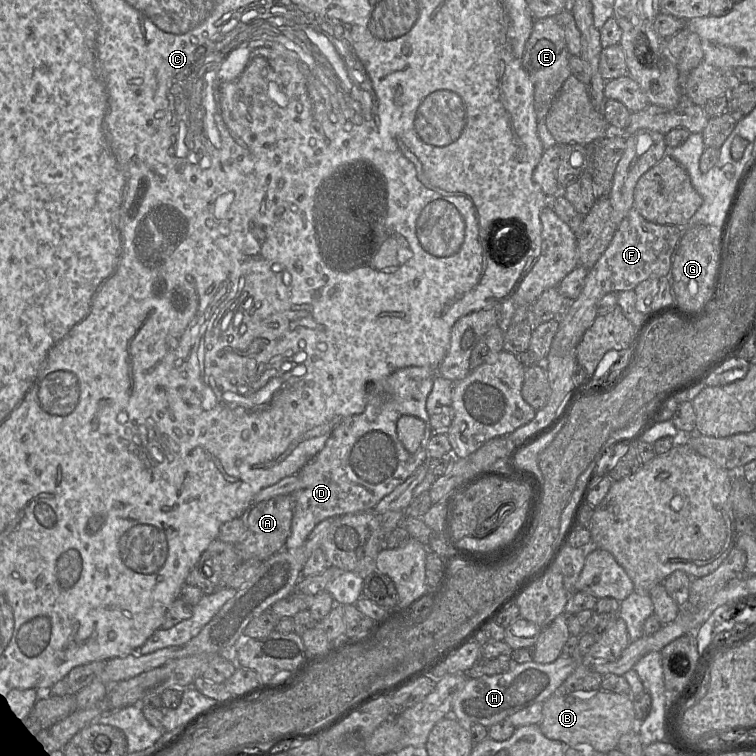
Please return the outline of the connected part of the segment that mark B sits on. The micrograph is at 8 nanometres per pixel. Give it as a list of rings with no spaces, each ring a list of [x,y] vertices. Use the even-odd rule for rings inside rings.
[[[563,684],[557,693],[543,703],[543,718],[539,726],[548,739],[568,746],[588,744],[596,751],[608,754],[617,749],[623,735],[636,731],[637,724],[632,693],[621,695],[602,689],[597,692],[568,692]]]

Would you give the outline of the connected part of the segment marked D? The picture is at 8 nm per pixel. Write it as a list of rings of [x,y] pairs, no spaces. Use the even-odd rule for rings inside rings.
[[[411,366],[399,369],[368,386],[364,412],[348,417],[339,423],[333,429],[322,450],[297,473],[298,487],[290,494],[293,498],[291,531],[284,549],[296,549],[303,546],[314,527],[326,518],[373,511],[385,496],[402,484],[426,461],[426,446],[432,436],[426,403],[436,375],[439,375],[437,369],[432,367]],[[403,415],[418,417],[425,423],[424,436],[415,453],[409,453],[397,435],[397,421]]]

